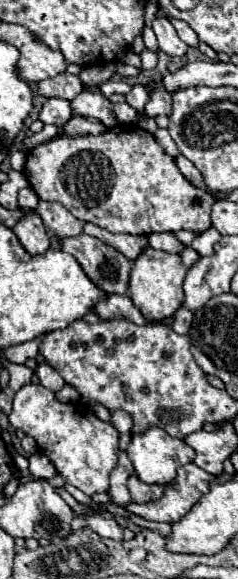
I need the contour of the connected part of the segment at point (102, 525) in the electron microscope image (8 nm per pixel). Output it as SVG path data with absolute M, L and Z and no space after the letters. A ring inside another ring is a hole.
M91 515L91 517L75 517L71 523L71 531L77 529L91 529L99 537L123 541L123 529L117 525L115 519L105 519L101 515Z

